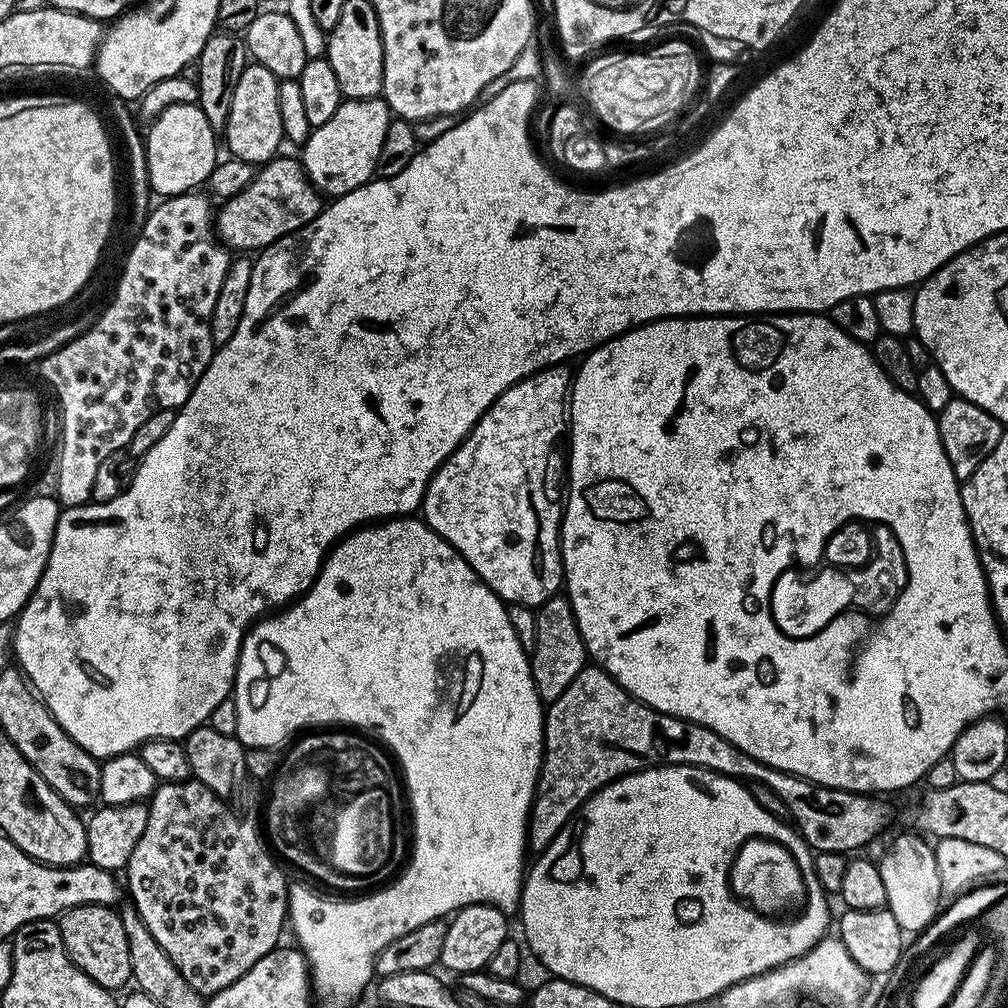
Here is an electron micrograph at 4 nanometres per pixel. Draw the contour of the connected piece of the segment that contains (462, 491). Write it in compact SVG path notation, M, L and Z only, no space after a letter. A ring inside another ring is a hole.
M564 366L544 368L510 386L500 397L493 402L482 414L480 421L470 430L465 440L455 448L440 464L440 468L430 478L428 488L424 491L422 505L422 519L439 536L460 555L463 560L480 575L481 580L488 585L488 589L495 592L501 600L508 604L525 604L527 608L537 609L552 596L561 591L564 579L564 564L560 560L560 522L562 519L562 481L566 476L566 433L570 428L568 415L568 401L572 390L572 376L567 373Z

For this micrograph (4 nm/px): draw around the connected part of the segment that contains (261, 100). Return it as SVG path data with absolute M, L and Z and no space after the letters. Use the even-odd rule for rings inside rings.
M250 62L242 70L242 78L238 78L238 86L234 89L234 98L230 102L230 116L222 130L222 140L228 143L228 148L237 160L245 160L254 166L263 166L281 151L280 144L285 143L282 130L282 114L278 114L278 90L280 81L266 66Z

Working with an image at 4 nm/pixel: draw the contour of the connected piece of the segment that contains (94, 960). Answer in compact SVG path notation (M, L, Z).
M87 904L72 908L59 917L62 942L68 956L98 986L117 990L131 981L130 946L126 946L126 933L115 907Z

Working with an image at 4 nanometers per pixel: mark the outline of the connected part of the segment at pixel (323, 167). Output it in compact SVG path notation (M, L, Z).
M382 98L375 100L344 100L330 122L313 128L308 141L302 145L304 172L317 192L328 198L350 194L358 186L373 179L378 162L378 150L386 138L386 126L394 119L394 113Z

